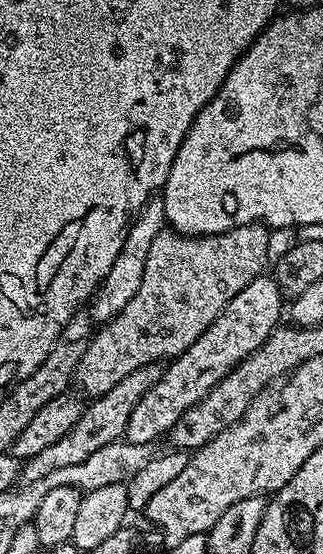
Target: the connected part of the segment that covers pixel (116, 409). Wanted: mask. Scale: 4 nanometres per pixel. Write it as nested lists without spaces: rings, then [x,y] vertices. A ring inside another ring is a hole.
[[[160,363],[145,364],[145,368],[137,368],[137,372],[125,376],[125,380],[117,384],[117,388],[109,388],[105,396],[88,401],[84,405],[81,420],[77,420],[77,424],[73,424],[73,428],[69,428],[69,432],[61,436],[61,440],[57,440],[57,444],[49,444],[49,448],[42,449],[41,452],[37,452],[37,456],[28,458],[22,463],[22,481],[28,484],[45,480],[49,472],[57,472],[57,468],[69,468],[69,464],[81,464],[83,460],[89,459],[97,448],[122,439],[126,435],[133,408],[137,408],[141,396],[145,396],[145,392],[149,392],[149,388],[153,388],[153,384],[161,380],[163,372],[164,367]]]

